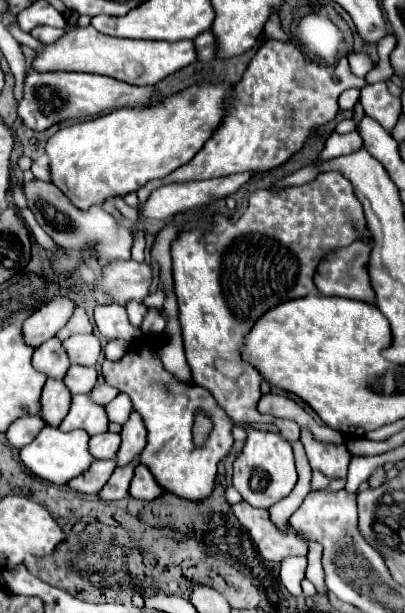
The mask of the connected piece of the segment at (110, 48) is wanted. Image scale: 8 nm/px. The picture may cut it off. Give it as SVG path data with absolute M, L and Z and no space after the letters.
M92 25L90 27L76 27L68 29L64 37L60 37L56 43L46 45L42 51L38 51L38 57L32 61L32 69L36 71L84 71L84 73L98 73L108 75L118 81L130 83L130 85L154 85L162 81L166 75L180 71L182 67L196 61L196 47L192 41L140 41L140 39L120 39L98 33Z

